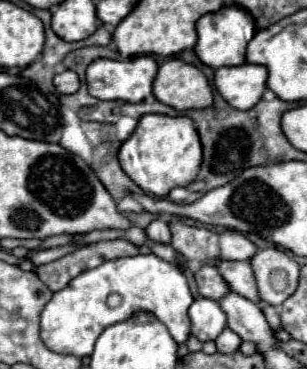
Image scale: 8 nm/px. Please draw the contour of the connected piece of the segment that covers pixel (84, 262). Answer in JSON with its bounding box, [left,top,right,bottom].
[35,239,139,291]

